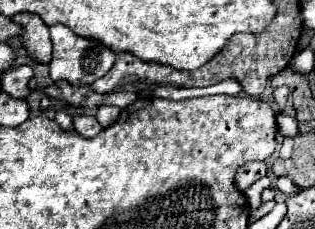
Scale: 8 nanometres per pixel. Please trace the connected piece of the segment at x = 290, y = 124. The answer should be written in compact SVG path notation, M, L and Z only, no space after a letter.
M279 113L277 115L277 127L279 127L279 133L283 137L293 137L293 133L297 133L297 119L293 115Z

